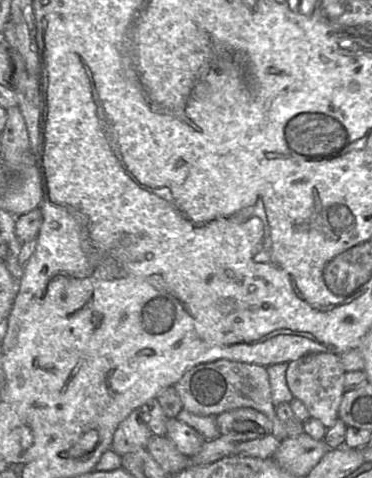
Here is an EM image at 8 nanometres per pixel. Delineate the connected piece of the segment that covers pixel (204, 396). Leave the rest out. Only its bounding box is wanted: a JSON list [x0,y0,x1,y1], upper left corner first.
[173,359,288,440]

